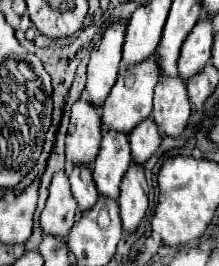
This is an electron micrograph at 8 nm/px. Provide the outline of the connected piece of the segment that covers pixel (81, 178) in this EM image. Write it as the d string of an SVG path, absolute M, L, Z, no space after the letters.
M73 165L73 169L69 171L69 181L71 181L73 195L79 203L79 209L87 211L89 207L93 207L97 201L97 189L93 185L91 167L89 165Z

